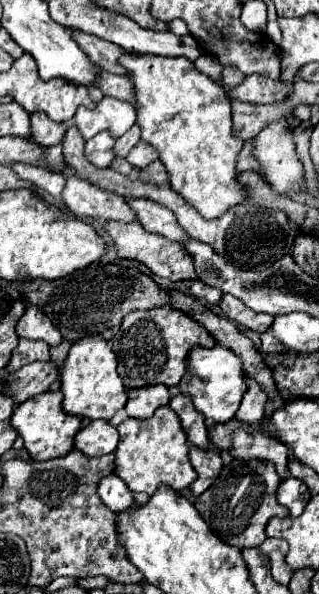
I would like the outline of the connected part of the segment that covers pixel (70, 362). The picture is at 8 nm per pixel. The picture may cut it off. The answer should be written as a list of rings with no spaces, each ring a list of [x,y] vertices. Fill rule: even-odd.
[[[88,337],[76,341],[62,365],[60,371],[60,391],[64,393],[62,407],[68,415],[82,419],[104,419],[110,421],[116,411],[120,411],[126,401],[126,387],[116,373],[116,357],[112,355],[110,345],[100,337]]]

